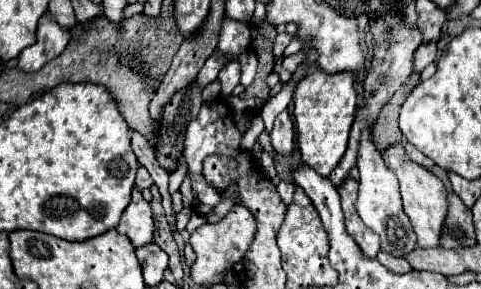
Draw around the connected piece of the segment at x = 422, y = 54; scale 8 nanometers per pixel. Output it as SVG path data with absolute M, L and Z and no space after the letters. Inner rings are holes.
M436 41L432 43L422 43L418 49L416 49L416 63L414 63L414 71L420 73L426 65L430 65L434 59L436 59Z

